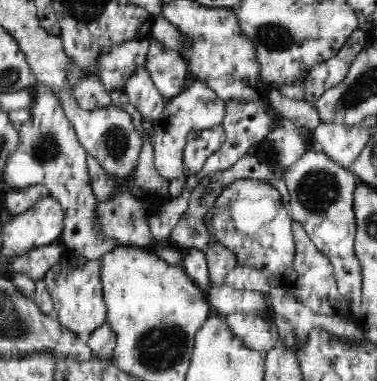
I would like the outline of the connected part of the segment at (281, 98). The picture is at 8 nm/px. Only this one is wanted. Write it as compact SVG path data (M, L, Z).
M270 87L265 97L274 108L275 113L282 114L285 119L290 119L300 126L305 126L311 133L320 125L318 110L313 102L308 100L292 100L284 96L276 87Z

